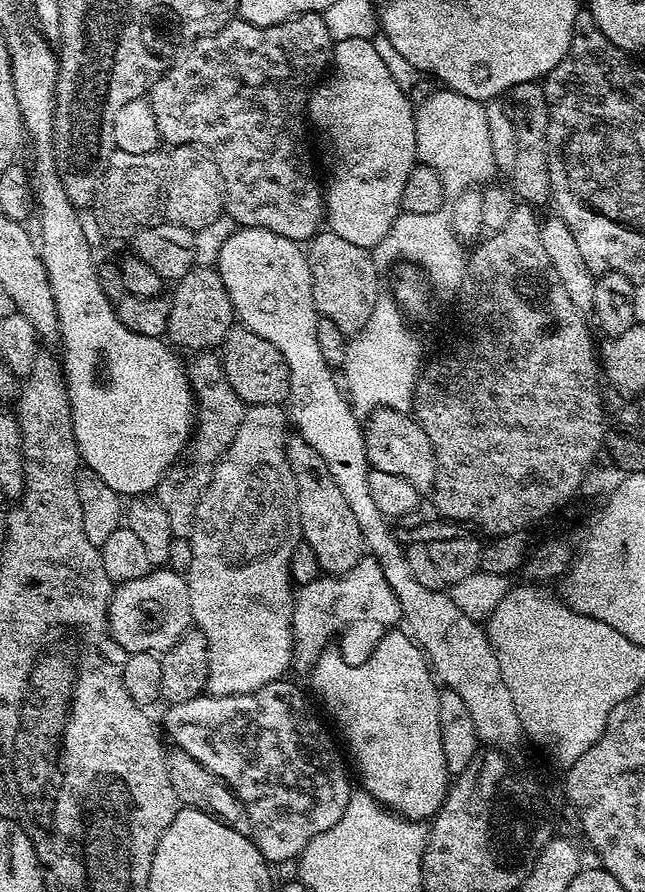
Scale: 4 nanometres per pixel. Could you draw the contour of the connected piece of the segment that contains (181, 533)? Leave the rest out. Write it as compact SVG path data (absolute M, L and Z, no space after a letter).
M197 351L191 358L193 360L189 359L186 367L194 397L194 431L183 457L166 470L154 490L156 500L162 502L162 510L166 510L166 519L170 521L170 530L176 538L191 537L198 502L208 489L212 471L220 457L234 442L234 434L246 411L244 399L236 393L234 386L230 386L223 359L215 351Z

